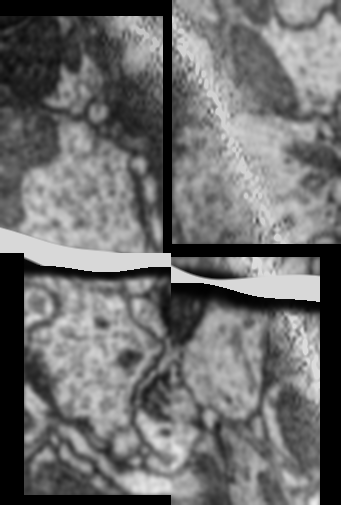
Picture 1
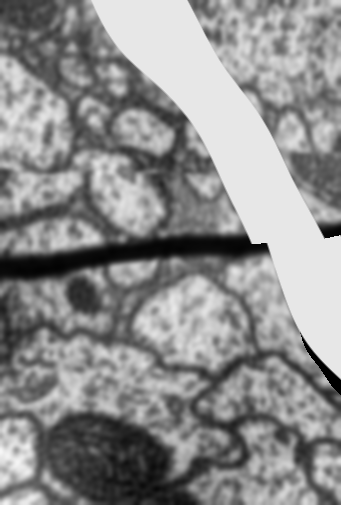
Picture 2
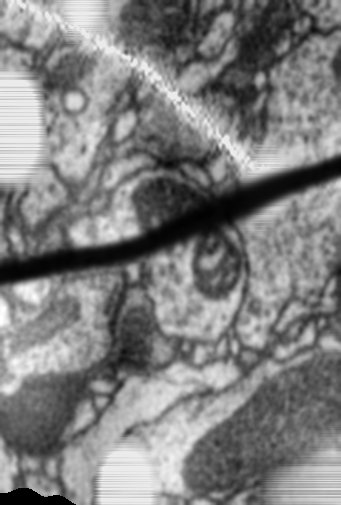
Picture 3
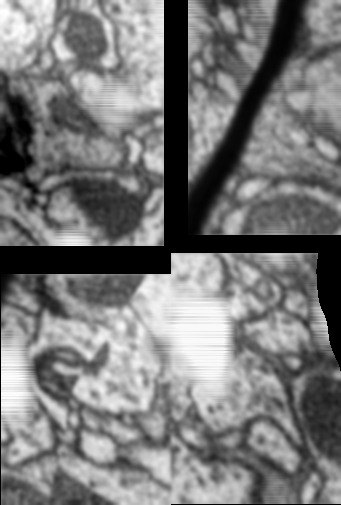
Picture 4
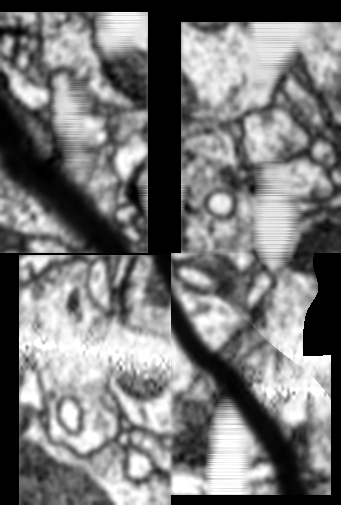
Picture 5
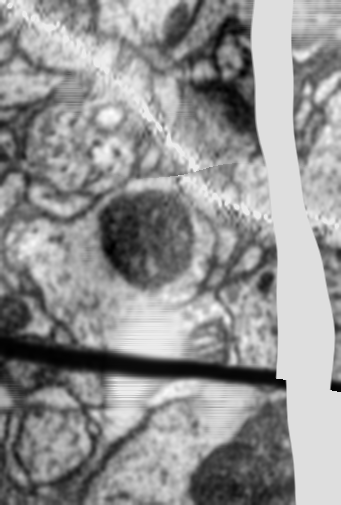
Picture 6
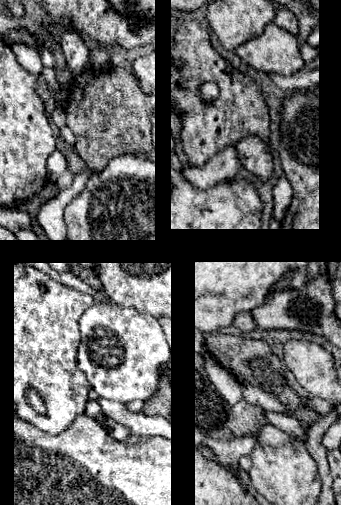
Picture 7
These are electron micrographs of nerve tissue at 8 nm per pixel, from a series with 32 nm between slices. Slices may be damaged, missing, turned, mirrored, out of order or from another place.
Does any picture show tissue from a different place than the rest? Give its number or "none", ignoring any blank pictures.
2

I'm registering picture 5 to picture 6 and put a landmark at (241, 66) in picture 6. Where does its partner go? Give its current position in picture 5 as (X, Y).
(48, 128)

